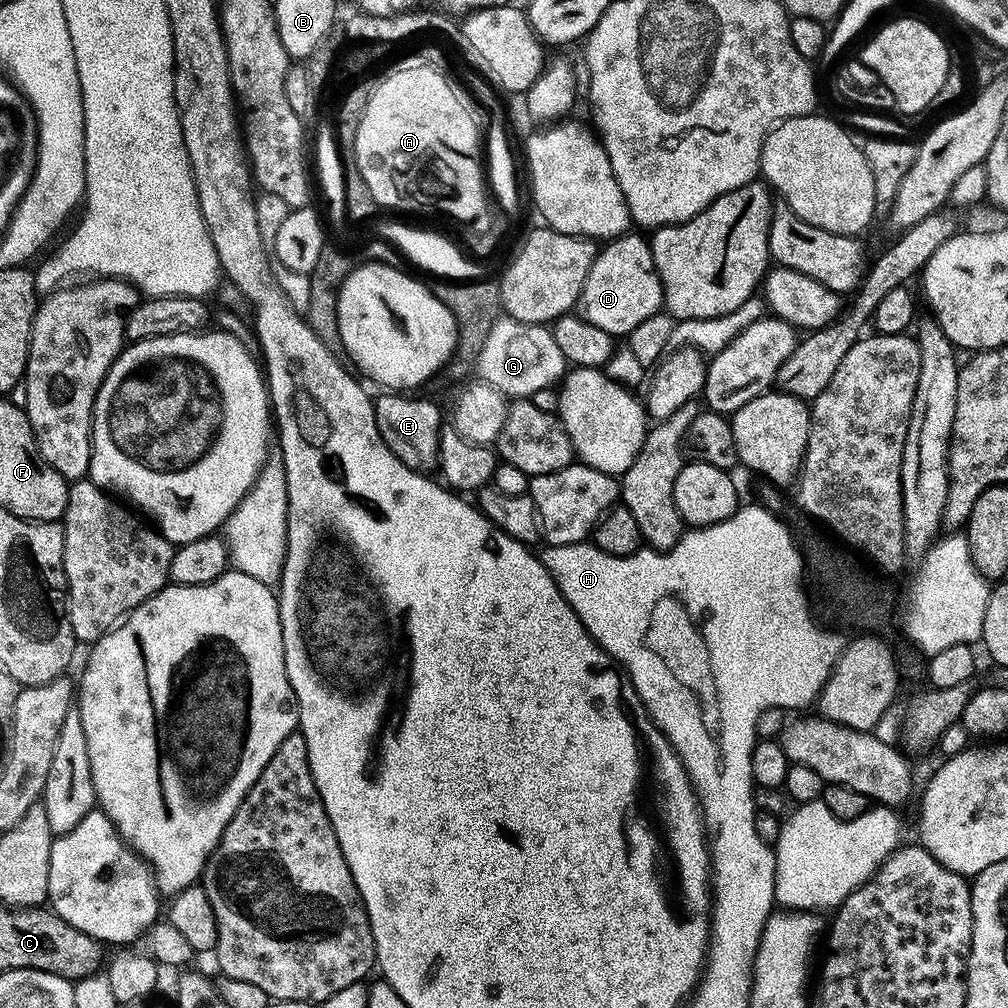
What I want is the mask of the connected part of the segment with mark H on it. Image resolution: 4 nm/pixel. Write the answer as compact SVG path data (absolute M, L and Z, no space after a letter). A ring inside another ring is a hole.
M748 504L745 506L737 507L736 513L732 515L728 520L723 520L717 524L711 524L705 528L692 528L691 530L685 531L680 541L677 542L676 547L670 549L668 552L658 552L653 550L641 550L635 552L633 556L611 556L606 554L603 550L596 547L591 542L581 542L579 544L553 544L545 547L545 552L539 553L540 561L546 566L546 570L554 578L554 582L558 586L558 590L566 598L566 602L570 602L570 606L574 610L574 614L578 614L578 618L586 626L586 630L596 639L597 644L616 661L617 665L627 675L639 685L643 684L646 686L646 690L650 696L644 700L644 709L647 710L649 716L652 717L653 722L656 723L656 727L660 729L662 735L668 738L668 741L672 744L673 748L676 749L677 754L680 756L680 761L684 764L684 771L688 774L688 779L691 780L693 789L696 794L698 801L699 811L704 817L704 826L707 835L710 837L710 888L714 893L714 903L711 905L710 912L765 912L768 916L771 916L774 911L774 905L776 904L776 895L774 894L774 870L776 869L776 853L773 845L762 842L762 839L758 838L758 834L755 833L755 816L758 809L758 803L754 797L752 797L752 788L754 789L754 781L752 779L752 762L750 759L750 749L758 743L758 735L756 736L756 716L763 714L767 708L804 708L808 703L815 701L819 697L820 691L823 690L824 684L828 681L828 677L832 674L832 668L836 664L836 659L839 658L836 655L836 640L830 640L824 637L823 640L818 642L818 646L814 646L815 632L812 629L812 624L809 624L808 617L804 612L804 605L801 603L801 596L797 589L797 581L800 577L805 575L804 563L801 560L801 549L798 547L797 541L792 541L792 536L788 533L788 528L775 516L772 512L767 512L764 508L759 508L756 504Z

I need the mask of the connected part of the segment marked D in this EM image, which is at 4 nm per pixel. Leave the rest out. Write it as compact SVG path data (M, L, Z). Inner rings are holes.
M625 234L607 241L597 251L580 292L578 314L590 326L606 330L613 338L627 337L640 322L664 308L664 287L654 266L652 245L640 236Z

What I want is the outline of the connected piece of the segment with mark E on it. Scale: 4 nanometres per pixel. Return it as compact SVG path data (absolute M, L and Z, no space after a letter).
M380 394L376 396L376 425L386 446L408 468L431 473L440 462L440 408L432 400L415 400L412 394Z

